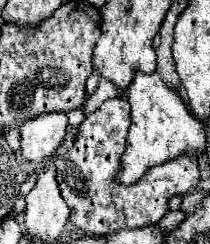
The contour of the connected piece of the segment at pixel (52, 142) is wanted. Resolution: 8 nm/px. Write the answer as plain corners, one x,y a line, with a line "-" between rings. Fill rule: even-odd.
45,113
37,119
25,121
21,127
21,153
23,159
41,163
43,157
55,153
67,131
65,113

